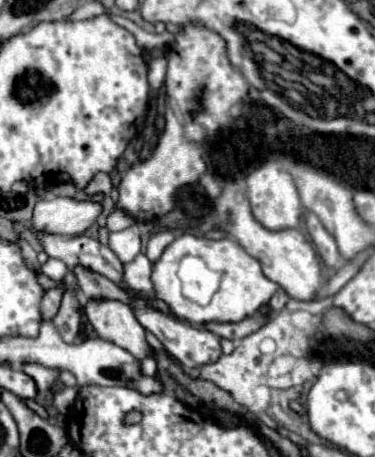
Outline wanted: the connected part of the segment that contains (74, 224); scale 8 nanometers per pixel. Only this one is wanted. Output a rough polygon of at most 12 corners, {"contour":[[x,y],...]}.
{"contour":[[39,200],[33,232],[79,236],[95,224],[99,202]]}

